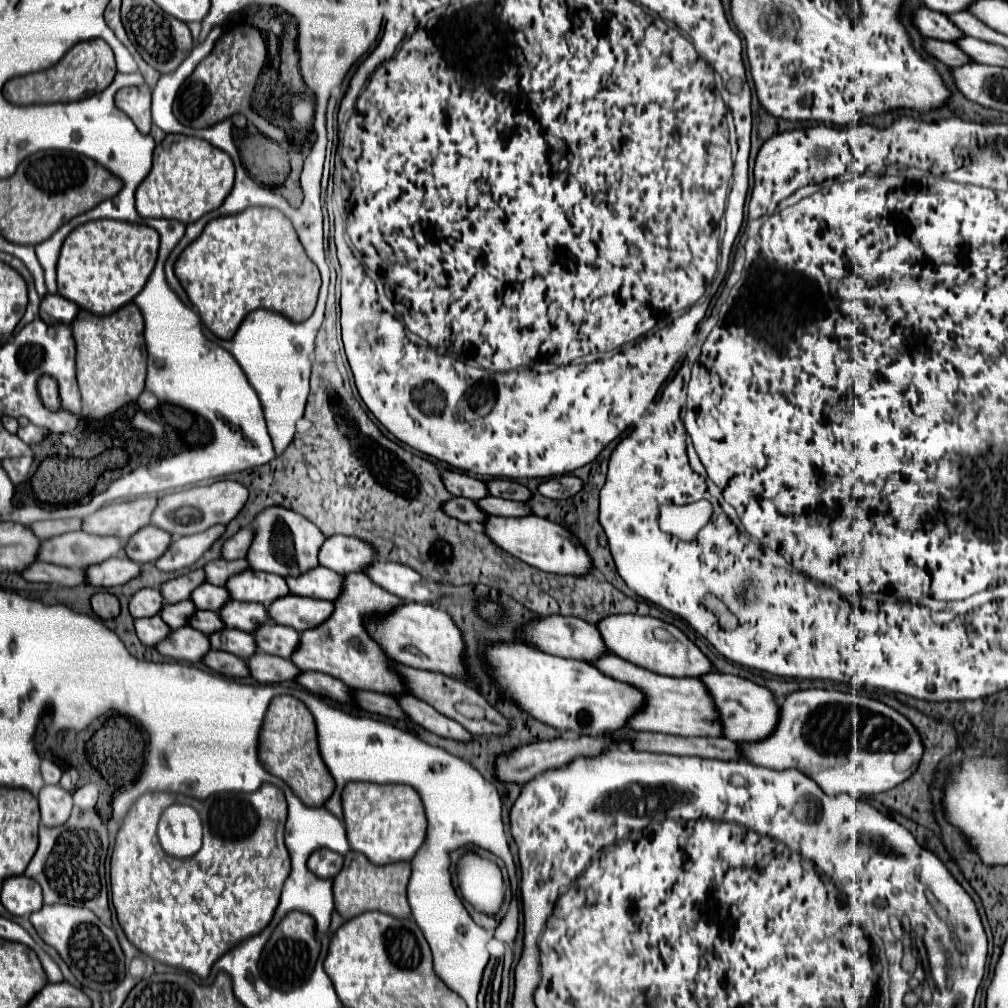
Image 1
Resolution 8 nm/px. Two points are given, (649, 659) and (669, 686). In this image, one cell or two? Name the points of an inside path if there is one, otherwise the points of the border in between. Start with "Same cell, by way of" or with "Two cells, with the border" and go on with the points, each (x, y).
Two cells, with the border (611, 654), (630, 661), (630, 663), (634, 663), (638, 667), (644, 667), (644, 669), (649, 669), (662, 675), (701, 678)

